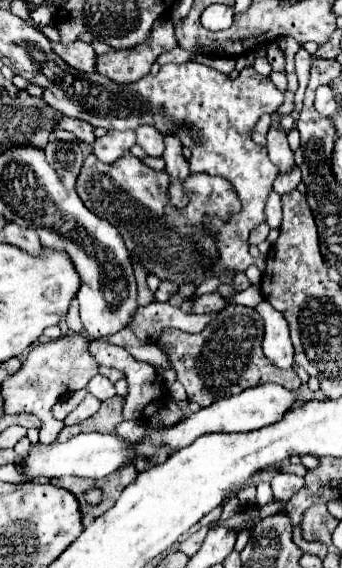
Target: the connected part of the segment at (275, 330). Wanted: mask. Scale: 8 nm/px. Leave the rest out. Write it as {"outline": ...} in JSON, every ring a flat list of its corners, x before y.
{"outline":[[263,300,255,308,265,320,265,338,263,338,263,352,273,362,273,366,281,370,295,368,293,360,293,344,289,338,289,326,283,314,279,314,267,300]]}

